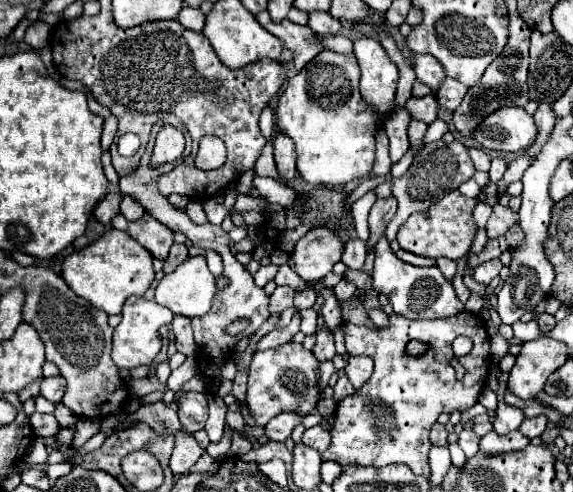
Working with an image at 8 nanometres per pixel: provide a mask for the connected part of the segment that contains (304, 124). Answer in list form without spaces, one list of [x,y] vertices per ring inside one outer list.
[[[323,51],[309,61],[293,79],[289,79],[277,105],[277,127],[279,133],[293,139],[297,149],[297,171],[303,181],[311,185],[343,187],[353,179],[367,177],[375,161],[375,133],[379,117],[375,119],[373,109],[359,95],[359,65],[353,55],[341,55],[335,51]]]

